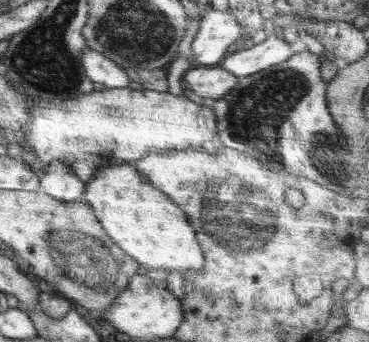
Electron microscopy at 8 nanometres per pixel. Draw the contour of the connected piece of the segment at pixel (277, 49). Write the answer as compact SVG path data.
M271 32L263 43L227 55L219 65L235 77L242 78L279 64L295 53L289 43Z

